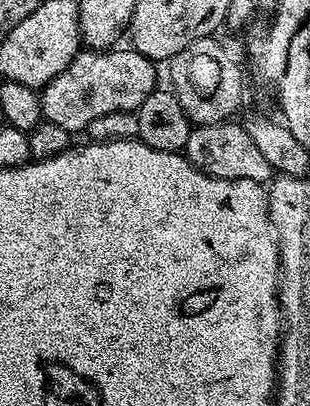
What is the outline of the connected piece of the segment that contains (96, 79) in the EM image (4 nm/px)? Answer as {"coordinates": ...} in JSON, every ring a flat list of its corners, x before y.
{"coordinates":[[115,46,109,50,79,50,76,58,68,62,68,66,52,82,48,82,46,87,41,89,42,114,45,120,52,122,56,126,64,126,72,134,81,133,88,126,88,122,93,122,95,118,100,118,100,114,112,114,113,112,137,112,138,107,156,90,154,84,158,80,158,72,155,61,149,60,144,54,135,52,133,47]]}

